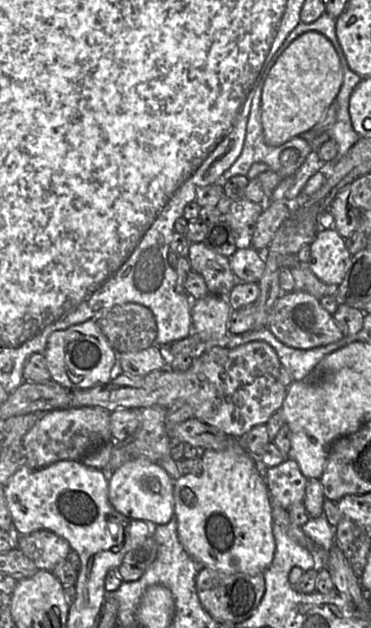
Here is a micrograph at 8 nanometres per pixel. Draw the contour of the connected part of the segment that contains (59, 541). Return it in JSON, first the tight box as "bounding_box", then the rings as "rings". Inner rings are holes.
{"bounding_box":[16,529,72,572],"rings":[[[45,529],[19,535],[16,548],[31,559],[39,570],[50,572],[72,550],[67,540]]]}

